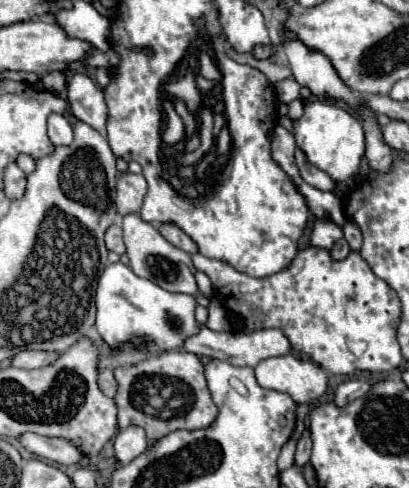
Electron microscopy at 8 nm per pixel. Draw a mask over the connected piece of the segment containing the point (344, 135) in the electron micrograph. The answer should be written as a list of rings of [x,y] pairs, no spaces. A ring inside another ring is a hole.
[[[319,100],[309,102],[303,116],[293,120],[293,136],[307,160],[319,170],[325,170],[339,184],[335,190],[337,196],[345,196],[355,186],[351,178],[357,174],[359,162],[365,154],[365,130],[345,108],[327,106]]]

